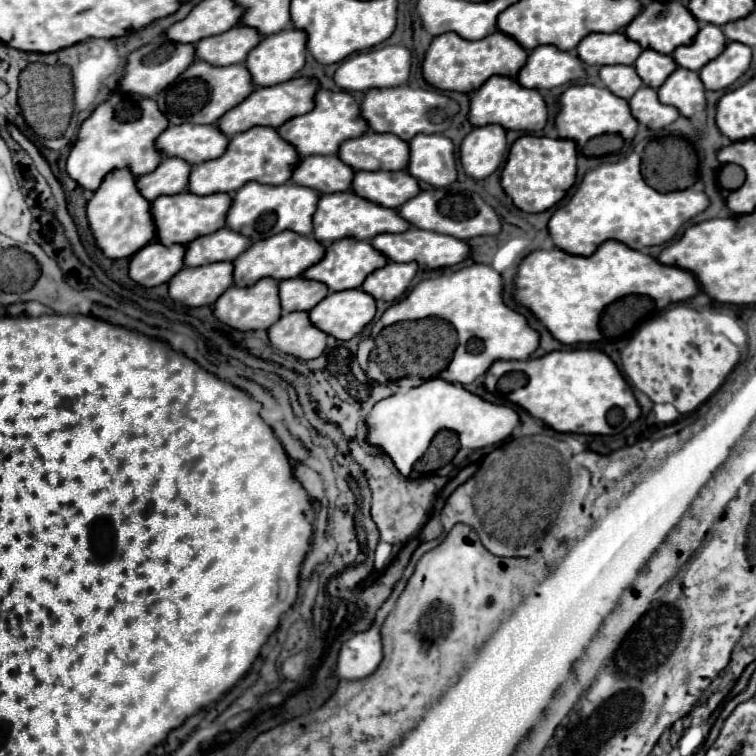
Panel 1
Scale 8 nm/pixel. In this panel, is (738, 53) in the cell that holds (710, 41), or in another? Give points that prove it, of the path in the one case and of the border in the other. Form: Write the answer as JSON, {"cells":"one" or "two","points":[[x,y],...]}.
{"cells":"two","points":[[699,71],[710,60],[715,60],[722,54],[726,49],[727,41]]}

